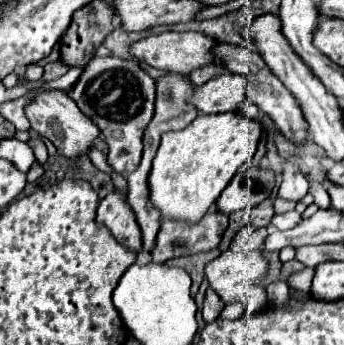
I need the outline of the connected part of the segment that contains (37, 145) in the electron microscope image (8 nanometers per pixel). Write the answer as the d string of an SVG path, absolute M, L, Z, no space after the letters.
M38 138L38 140L28 140L28 146L34 150L34 156L36 156L36 160L40 162L40 164L44 164L46 162L46 158L48 158L48 148L46 148L46 144Z

